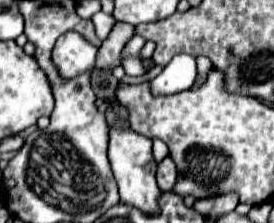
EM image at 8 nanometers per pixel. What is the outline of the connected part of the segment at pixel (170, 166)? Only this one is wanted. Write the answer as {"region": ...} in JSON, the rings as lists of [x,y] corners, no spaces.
{"region":[[[164,158],[160,164],[158,164],[158,172],[156,172],[156,178],[158,178],[158,186],[162,192],[170,192],[176,184],[176,178],[178,178],[178,172],[176,172],[176,166],[172,162],[172,158]]]}

